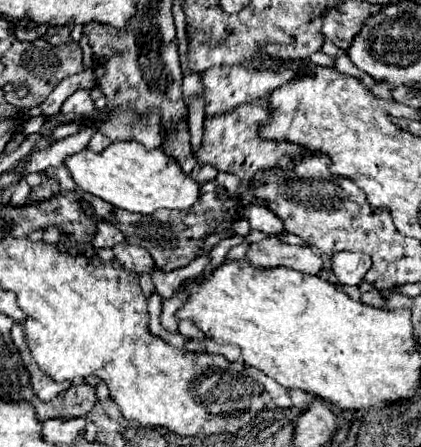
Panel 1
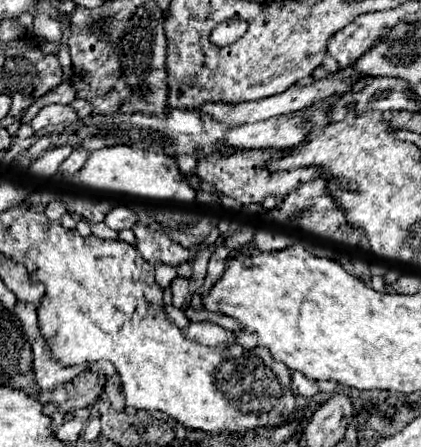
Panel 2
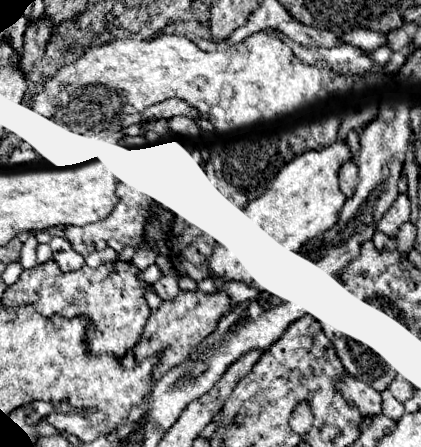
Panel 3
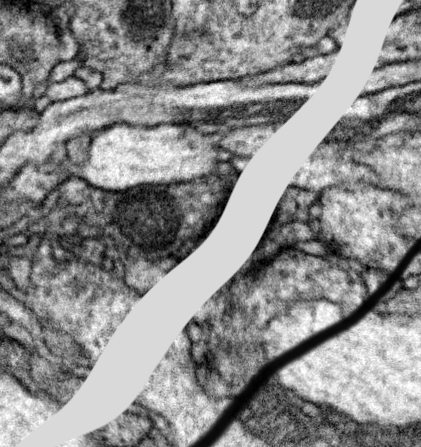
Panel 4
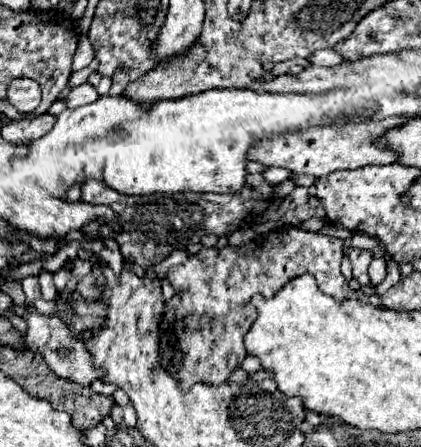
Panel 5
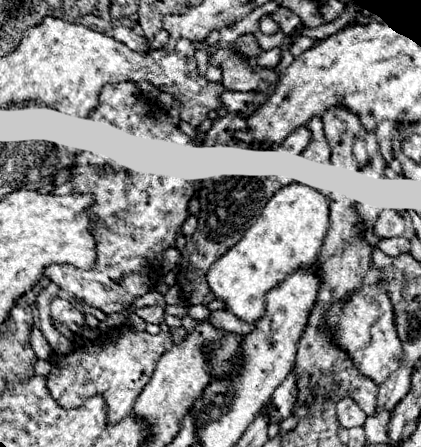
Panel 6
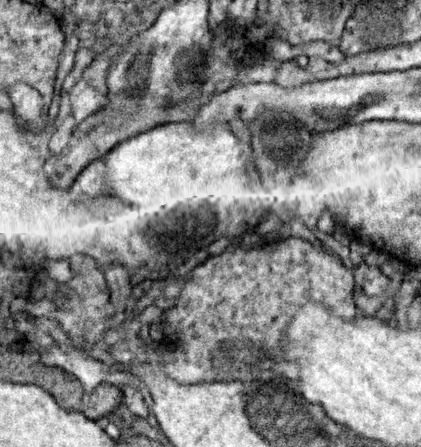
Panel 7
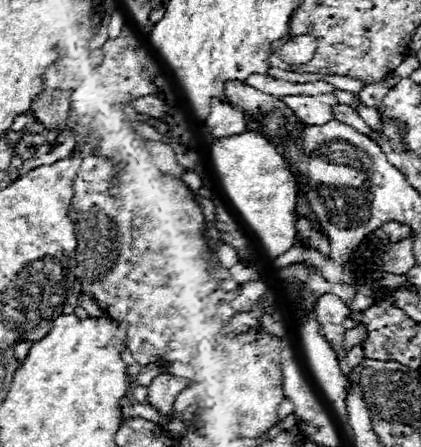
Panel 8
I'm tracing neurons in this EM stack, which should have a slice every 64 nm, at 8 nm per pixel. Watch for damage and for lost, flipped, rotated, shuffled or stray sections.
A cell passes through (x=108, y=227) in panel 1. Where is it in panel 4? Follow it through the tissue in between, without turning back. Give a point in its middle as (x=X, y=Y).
(x=94, y=251)

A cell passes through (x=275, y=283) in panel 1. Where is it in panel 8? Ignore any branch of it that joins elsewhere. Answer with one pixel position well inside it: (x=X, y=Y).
(x=56, y=427)

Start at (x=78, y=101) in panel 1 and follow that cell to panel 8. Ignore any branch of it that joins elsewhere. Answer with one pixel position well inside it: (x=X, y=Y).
(x=315, y=110)

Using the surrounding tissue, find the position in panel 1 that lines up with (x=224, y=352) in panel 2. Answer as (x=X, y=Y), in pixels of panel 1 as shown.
(x=209, y=368)

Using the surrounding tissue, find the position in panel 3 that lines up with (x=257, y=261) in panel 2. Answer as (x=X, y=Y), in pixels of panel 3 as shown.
(x=125, y=195)

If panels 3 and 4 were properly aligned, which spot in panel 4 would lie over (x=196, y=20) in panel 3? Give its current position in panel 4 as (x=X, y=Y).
(x=151, y=446)

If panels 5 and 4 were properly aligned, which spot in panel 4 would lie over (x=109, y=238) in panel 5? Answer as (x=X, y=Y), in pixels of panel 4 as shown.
(x=89, y=239)

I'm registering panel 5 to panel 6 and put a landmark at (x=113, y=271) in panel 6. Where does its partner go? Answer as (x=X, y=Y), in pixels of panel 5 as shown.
(x=295, y=266)

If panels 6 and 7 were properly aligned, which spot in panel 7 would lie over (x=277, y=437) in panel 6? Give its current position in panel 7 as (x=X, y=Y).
(x=302, y=53)

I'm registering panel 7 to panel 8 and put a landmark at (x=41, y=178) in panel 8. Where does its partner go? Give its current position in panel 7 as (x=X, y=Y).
(x=168, y=411)

